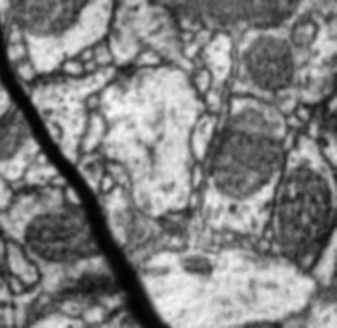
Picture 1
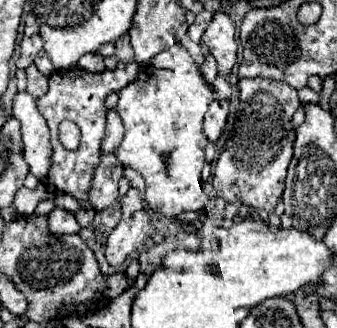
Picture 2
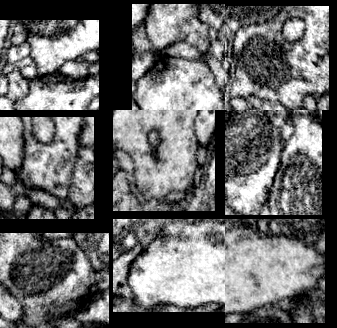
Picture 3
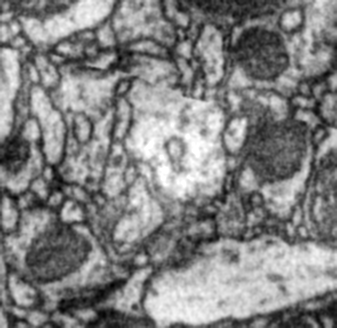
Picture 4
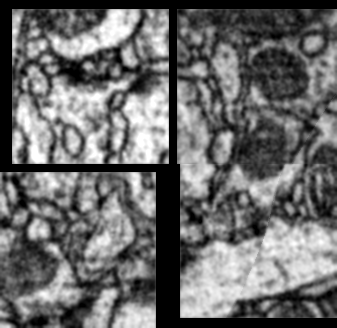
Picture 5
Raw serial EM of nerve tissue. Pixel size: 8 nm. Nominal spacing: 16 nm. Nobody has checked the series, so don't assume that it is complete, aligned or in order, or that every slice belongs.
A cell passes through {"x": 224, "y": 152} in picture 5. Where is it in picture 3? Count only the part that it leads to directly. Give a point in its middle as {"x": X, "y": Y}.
{"x": 208, "y": 120}

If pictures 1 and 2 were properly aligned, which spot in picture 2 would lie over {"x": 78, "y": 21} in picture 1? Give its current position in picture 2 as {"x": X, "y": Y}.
{"x": 97, "y": 14}

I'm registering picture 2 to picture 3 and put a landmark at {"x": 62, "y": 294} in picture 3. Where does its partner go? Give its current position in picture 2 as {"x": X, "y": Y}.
{"x": 69, "y": 293}

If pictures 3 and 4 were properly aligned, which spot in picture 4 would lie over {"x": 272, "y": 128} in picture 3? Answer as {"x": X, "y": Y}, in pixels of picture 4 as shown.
{"x": 306, "y": 130}

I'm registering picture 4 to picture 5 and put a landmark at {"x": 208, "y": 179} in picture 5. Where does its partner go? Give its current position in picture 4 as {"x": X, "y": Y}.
{"x": 220, "y": 179}

